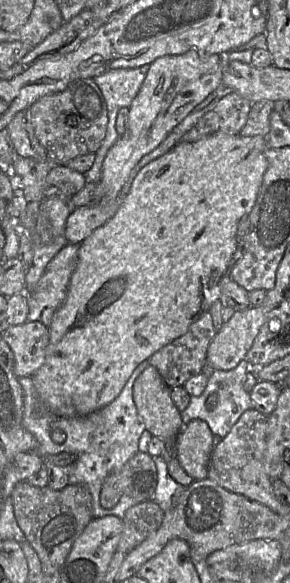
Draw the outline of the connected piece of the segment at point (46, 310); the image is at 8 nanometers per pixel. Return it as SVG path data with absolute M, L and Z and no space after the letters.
M69 243L50 261L35 288L25 288L28 321L39 321L50 327L54 313L67 297L71 276L77 268L80 247L81 244Z

